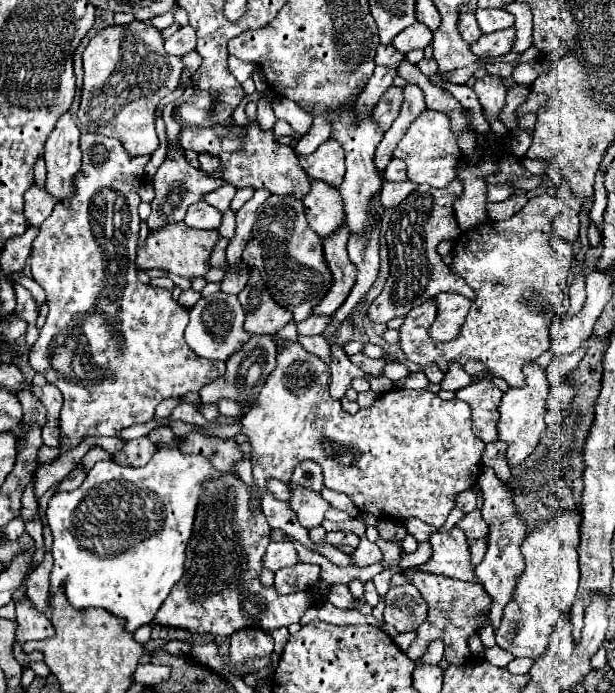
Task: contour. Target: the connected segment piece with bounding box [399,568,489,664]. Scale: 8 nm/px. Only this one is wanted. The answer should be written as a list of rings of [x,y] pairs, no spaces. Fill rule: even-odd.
[[[401,568],[403,576],[409,578],[409,584],[413,584],[421,596],[425,598],[429,606],[427,620],[417,628],[417,638],[409,646],[407,656],[411,660],[419,660],[425,652],[429,642],[441,638],[445,642],[445,658],[449,662],[465,662],[469,658],[469,648],[467,648],[467,638],[479,630],[481,626],[487,624],[487,612],[489,612],[489,596],[483,588],[477,588],[471,582],[461,582],[455,578],[447,578],[443,574],[431,574],[431,572],[421,572],[417,568]]]

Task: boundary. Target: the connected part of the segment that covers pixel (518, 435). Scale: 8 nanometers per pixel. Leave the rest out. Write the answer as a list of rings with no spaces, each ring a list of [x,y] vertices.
[[[533,360],[525,364],[525,386],[509,388],[499,404],[499,440],[507,442],[507,460],[509,466],[521,464],[537,446],[539,436],[545,432],[545,414],[547,414],[547,394],[549,378],[547,372]]]

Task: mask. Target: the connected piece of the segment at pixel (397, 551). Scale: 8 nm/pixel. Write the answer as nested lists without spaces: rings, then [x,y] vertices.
[[[379,538],[379,540],[377,540],[377,546],[379,546],[381,552],[383,552],[383,560],[381,560],[381,564],[383,564],[385,570],[401,568],[399,562],[401,562],[401,558],[403,558],[405,552],[403,552],[399,540],[383,540],[383,538]]]

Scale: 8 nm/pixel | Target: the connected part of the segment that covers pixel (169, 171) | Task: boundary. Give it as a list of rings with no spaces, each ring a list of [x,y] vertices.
[[[167,146],[167,154],[165,154],[165,160],[163,164],[159,166],[155,178],[153,178],[153,186],[155,186],[155,198],[151,202],[151,216],[147,218],[147,224],[149,224],[149,230],[153,228],[159,228],[159,226],[165,226],[169,222],[179,222],[185,218],[185,212],[191,204],[199,202],[203,196],[207,196],[211,190],[219,188],[223,184],[221,178],[213,178],[213,176],[207,176],[203,174],[201,170],[193,168],[187,160],[185,160],[185,150],[183,148],[173,148],[173,146]]]

